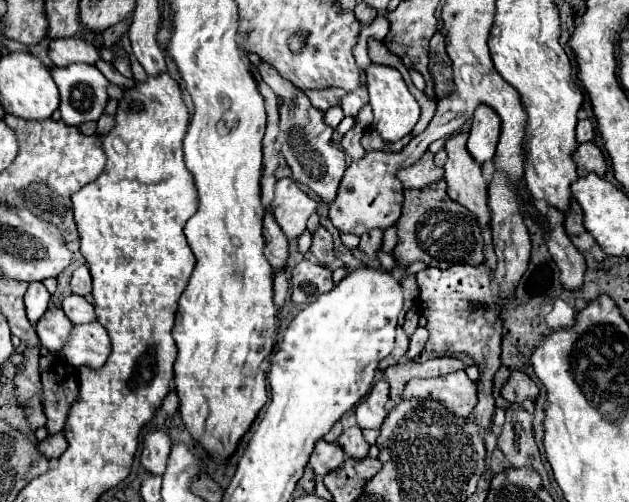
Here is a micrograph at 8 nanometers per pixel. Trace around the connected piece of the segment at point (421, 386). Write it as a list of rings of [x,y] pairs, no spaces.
[[[464,370],[430,380],[412,380],[404,390],[404,398],[428,398],[428,396],[440,400],[446,408],[452,408],[462,418],[468,418],[478,402],[476,384],[468,380]]]

